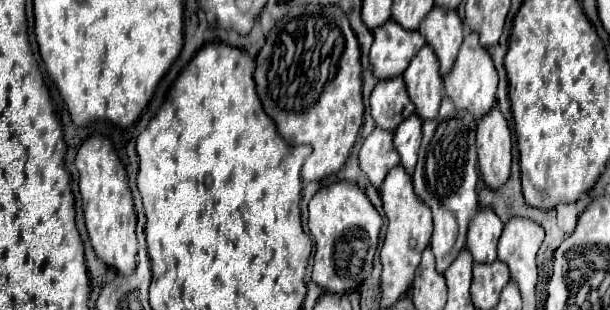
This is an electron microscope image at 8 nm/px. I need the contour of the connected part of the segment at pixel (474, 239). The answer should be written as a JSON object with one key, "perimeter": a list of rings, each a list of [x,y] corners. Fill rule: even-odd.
{"perimeter":[[[481,208],[467,230],[467,250],[475,262],[493,262],[497,258],[497,242],[503,222],[491,208]]]}

